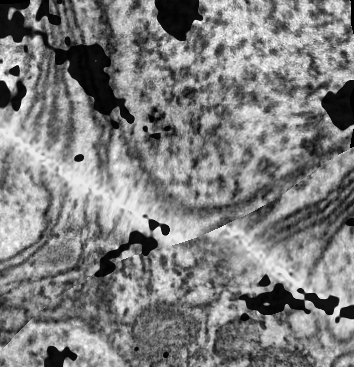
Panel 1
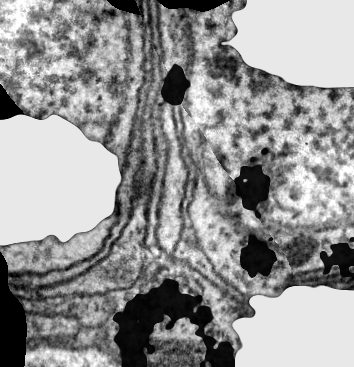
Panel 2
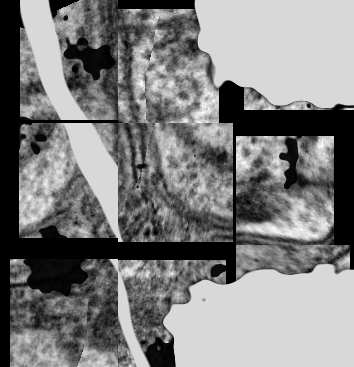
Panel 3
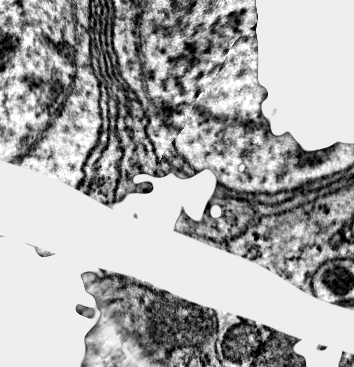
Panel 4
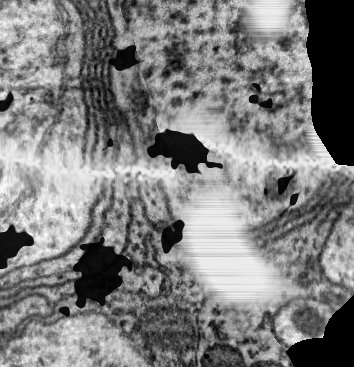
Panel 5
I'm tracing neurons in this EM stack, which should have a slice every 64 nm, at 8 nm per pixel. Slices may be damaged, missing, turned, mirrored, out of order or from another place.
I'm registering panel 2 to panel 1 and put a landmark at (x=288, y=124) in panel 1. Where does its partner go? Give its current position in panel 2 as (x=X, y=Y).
(x=352, y=177)

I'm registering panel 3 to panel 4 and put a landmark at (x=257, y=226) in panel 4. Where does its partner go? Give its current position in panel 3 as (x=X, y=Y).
(x=200, y=265)

